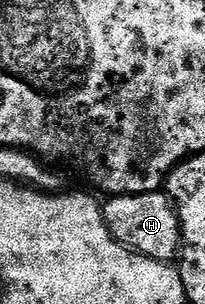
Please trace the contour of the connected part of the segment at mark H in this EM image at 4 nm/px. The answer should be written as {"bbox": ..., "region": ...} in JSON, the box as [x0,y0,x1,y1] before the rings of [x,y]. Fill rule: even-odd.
{"bbox":[102,191,181,264],"region":[[[163,191],[114,196],[103,201],[102,211],[109,234],[123,248],[129,248],[139,256],[148,256],[163,264],[175,261],[181,255],[180,219],[175,204]]]}

